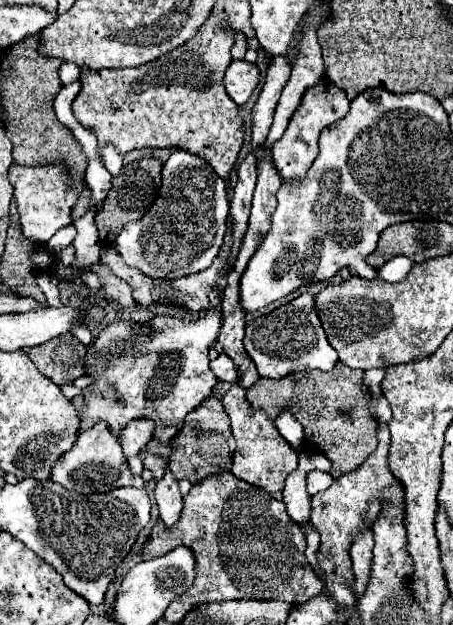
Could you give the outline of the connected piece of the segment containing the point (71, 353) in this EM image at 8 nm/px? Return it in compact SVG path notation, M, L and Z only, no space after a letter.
M71 333L59 335L39 347L25 347L23 349L35 367L49 377L57 387L71 385L75 379L85 375L85 345L75 339Z

